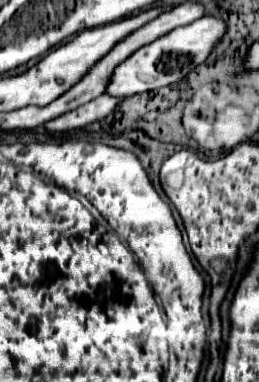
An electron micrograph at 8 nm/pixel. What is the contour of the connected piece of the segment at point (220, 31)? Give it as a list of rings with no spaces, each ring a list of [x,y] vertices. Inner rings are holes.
[[[200,17],[194,23],[176,27],[174,31],[170,31],[170,35],[162,35],[160,39],[140,47],[126,61],[114,67],[106,85],[106,95],[130,97],[130,95],[144,93],[156,87],[164,87],[168,83],[176,83],[182,75],[190,73],[192,69],[196,69],[200,63],[206,61],[216,41],[224,35],[224,29],[226,29],[224,21],[216,17]]]

